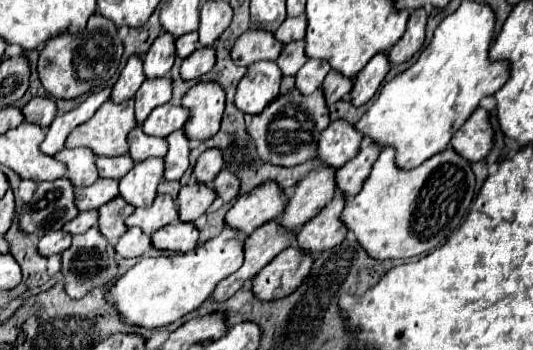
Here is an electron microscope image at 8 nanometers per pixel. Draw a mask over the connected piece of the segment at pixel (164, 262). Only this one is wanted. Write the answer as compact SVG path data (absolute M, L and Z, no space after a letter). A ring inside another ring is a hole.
M225 228L215 238L197 246L187 254L141 258L105 292L105 300L115 306L119 318L127 326L163 328L197 310L215 290L215 286L237 272L243 264L243 236Z

